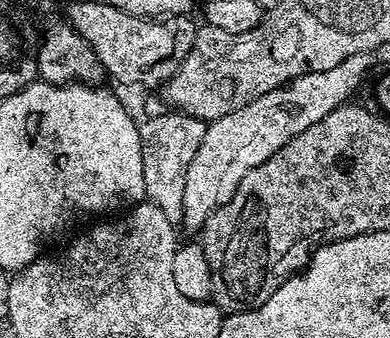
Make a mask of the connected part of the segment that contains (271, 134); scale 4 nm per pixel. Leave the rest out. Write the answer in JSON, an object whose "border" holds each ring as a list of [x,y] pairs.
{"border":[[[359,52],[355,55],[347,55],[347,59],[343,59],[343,63],[335,63],[335,67],[327,67],[327,71],[301,73],[296,79],[288,81],[286,85],[280,85],[275,91],[267,91],[267,95],[259,95],[259,99],[251,99],[251,103],[239,107],[239,111],[231,111],[231,115],[223,115],[219,119],[208,122],[203,141],[185,171],[180,224],[194,229],[194,231],[204,229],[209,216],[216,209],[227,204],[231,195],[235,195],[235,191],[239,187],[239,183],[243,183],[243,175],[247,175],[247,171],[259,167],[259,163],[267,163],[267,159],[271,159],[271,155],[275,155],[275,151],[283,148],[288,141],[295,139],[295,135],[307,131],[307,127],[319,123],[319,119],[323,119],[323,115],[331,115],[331,111],[335,111],[352,98],[349,96],[356,89],[360,90],[364,86],[374,68],[374,66],[372,67],[373,57],[372,52]]]}

